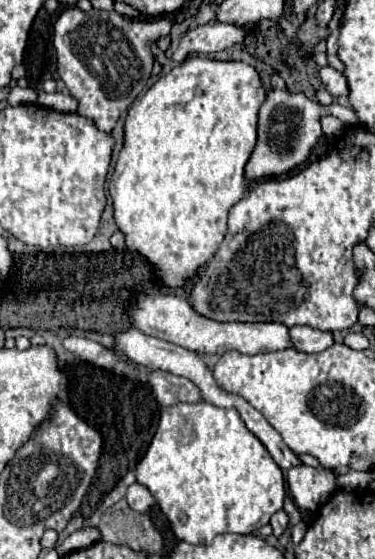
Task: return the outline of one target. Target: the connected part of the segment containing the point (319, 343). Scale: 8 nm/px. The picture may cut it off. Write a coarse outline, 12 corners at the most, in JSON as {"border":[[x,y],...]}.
{"border":[[293,326],[295,350],[323,352],[335,344],[331,332]]}

